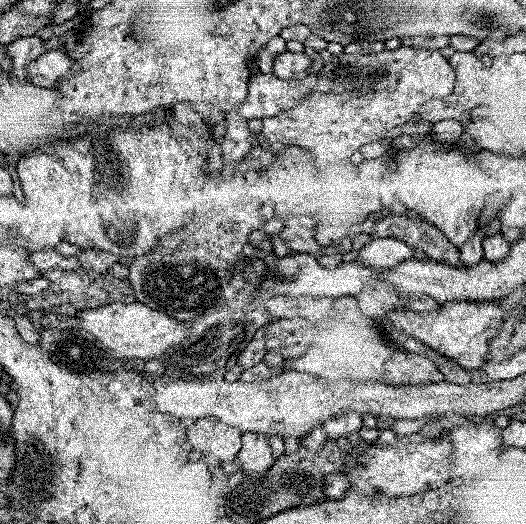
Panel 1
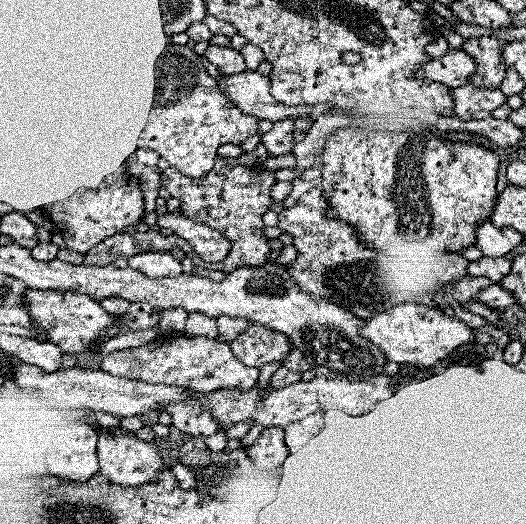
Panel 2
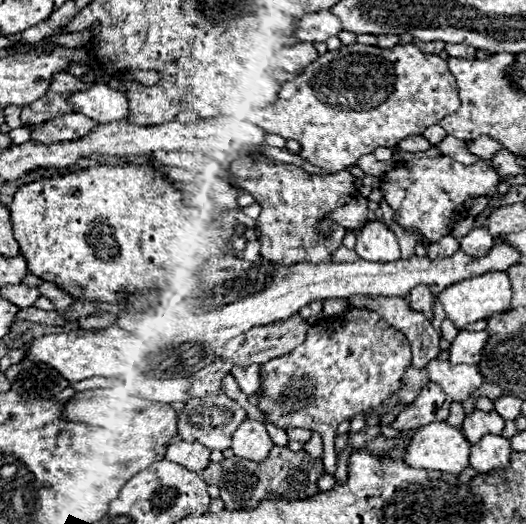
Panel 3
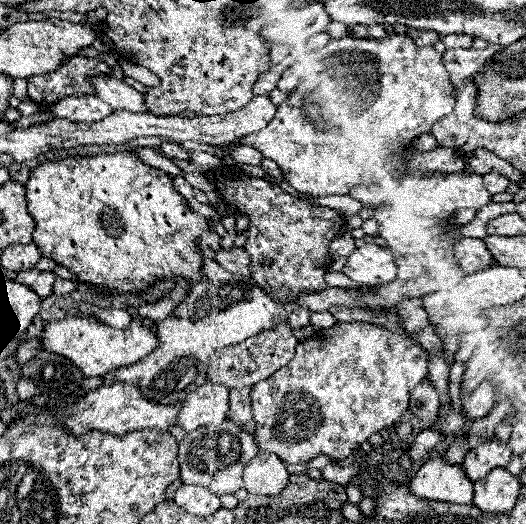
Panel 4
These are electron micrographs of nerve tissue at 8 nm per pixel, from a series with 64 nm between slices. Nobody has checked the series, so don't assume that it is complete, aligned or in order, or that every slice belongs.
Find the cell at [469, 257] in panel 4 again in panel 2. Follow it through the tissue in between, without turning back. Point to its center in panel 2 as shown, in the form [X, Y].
[46, 252]

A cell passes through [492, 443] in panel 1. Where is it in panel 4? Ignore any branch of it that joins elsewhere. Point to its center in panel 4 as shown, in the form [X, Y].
[438, 481]

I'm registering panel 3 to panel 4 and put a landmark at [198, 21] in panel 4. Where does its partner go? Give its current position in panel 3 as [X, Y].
[185, 10]

